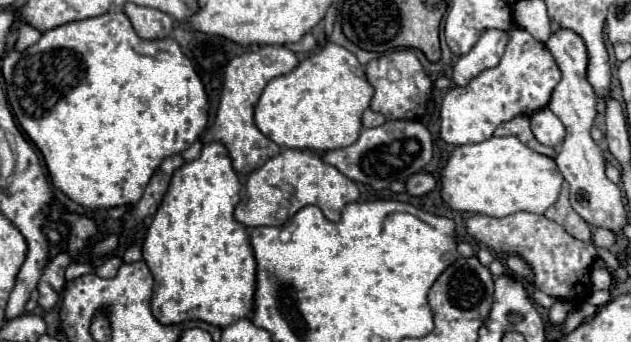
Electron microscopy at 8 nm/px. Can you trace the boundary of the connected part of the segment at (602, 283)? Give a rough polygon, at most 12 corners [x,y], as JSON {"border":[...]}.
{"border":[[609,269],[591,271],[593,289],[609,289]]}

